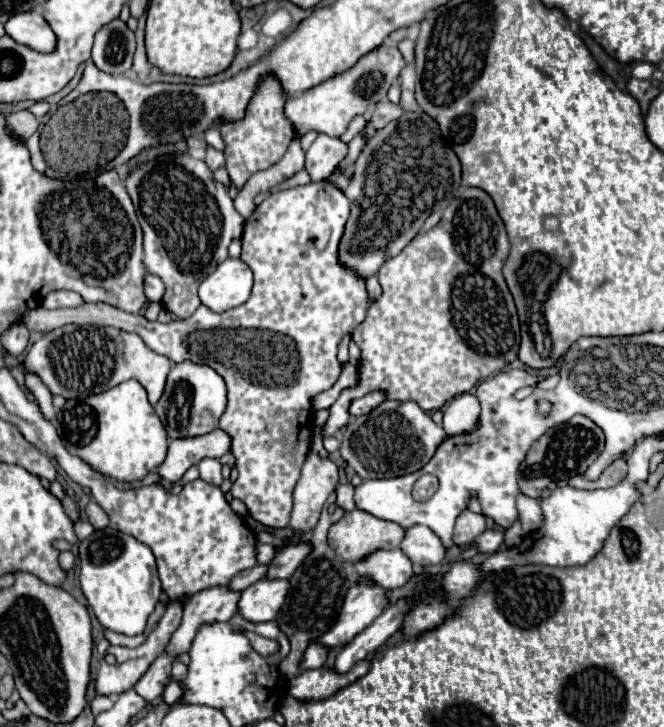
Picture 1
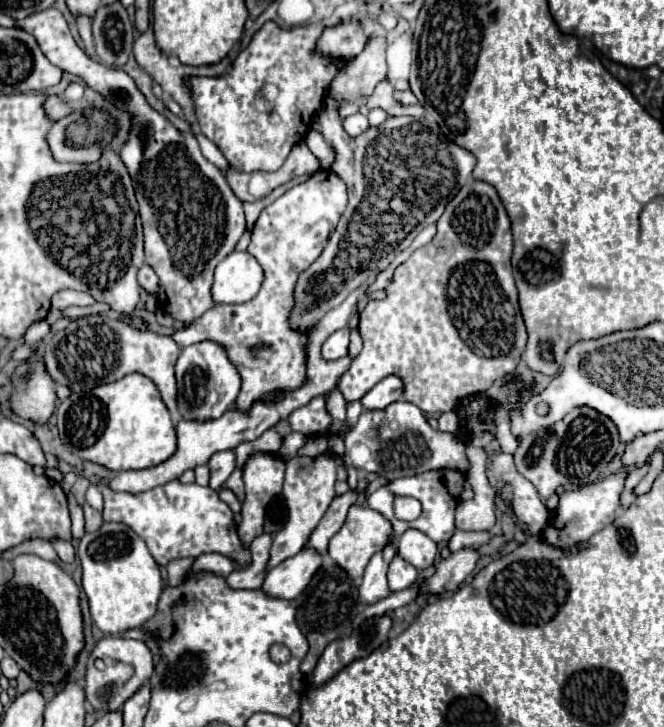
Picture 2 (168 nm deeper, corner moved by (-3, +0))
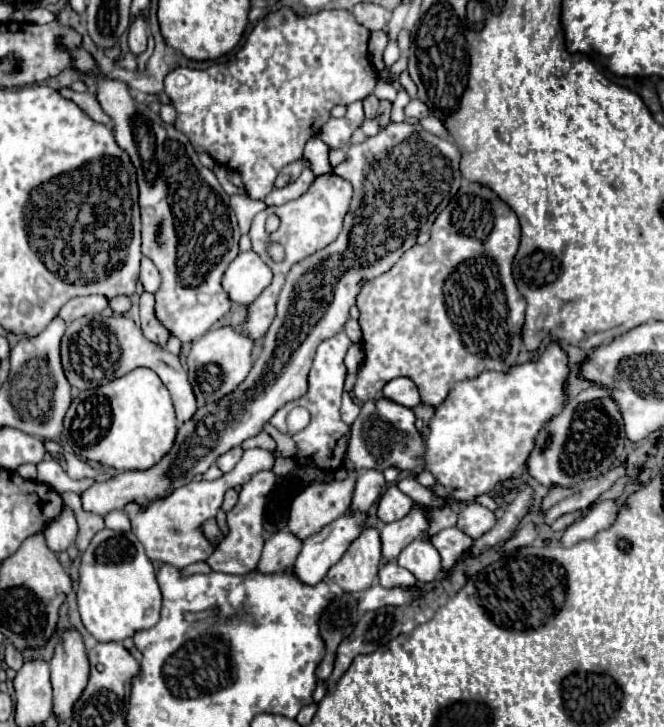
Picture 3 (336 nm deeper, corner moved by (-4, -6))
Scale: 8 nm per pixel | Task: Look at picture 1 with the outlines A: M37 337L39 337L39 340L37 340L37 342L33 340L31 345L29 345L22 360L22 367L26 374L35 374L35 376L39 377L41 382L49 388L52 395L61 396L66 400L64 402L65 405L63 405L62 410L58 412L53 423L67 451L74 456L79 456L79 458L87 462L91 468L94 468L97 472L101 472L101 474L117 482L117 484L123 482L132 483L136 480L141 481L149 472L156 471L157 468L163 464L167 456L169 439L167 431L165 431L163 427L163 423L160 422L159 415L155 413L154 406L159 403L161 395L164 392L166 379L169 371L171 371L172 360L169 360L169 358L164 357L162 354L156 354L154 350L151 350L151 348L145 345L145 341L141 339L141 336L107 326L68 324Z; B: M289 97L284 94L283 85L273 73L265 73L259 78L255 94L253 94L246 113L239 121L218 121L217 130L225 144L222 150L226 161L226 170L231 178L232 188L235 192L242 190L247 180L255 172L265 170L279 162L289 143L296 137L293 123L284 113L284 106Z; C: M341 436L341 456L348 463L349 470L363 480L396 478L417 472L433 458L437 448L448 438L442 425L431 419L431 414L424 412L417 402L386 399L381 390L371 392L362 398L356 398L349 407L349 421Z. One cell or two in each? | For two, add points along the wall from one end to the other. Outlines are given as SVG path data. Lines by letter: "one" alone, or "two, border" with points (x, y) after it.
A: two, border (65, 399), (87, 397), (126, 379), (135, 379), (143, 387), (153, 407)
B: one
C: two, border (385, 398), (367, 413), (349, 418)

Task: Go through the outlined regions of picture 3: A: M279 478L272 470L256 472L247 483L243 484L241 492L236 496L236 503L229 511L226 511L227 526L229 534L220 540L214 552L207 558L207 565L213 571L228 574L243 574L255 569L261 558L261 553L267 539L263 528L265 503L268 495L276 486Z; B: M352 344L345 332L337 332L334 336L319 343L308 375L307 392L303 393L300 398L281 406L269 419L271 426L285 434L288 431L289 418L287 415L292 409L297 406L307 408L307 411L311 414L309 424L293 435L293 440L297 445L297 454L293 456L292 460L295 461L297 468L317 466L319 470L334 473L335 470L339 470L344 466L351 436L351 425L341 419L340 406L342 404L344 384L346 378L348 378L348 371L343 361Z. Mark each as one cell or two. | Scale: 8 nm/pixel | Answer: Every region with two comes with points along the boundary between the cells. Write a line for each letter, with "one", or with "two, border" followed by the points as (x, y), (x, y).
A: one
B: one

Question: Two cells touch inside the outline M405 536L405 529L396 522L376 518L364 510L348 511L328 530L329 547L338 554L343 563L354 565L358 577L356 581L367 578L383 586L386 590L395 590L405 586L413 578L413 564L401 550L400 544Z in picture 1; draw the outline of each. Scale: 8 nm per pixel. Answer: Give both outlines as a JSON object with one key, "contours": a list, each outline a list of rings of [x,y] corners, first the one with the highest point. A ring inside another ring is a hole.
{"contours":[[[[355,509],[352,512],[346,512],[343,518],[329,527],[328,543],[329,547],[343,559],[343,563],[349,562],[354,565],[377,550],[392,550],[400,547],[403,536],[405,536],[405,529],[396,522],[381,520],[369,512]]],[[[401,547],[392,550],[377,550],[354,564],[358,577],[356,581],[367,578],[383,586],[386,590],[395,590],[405,586],[413,578],[413,564],[403,553]]]]}

